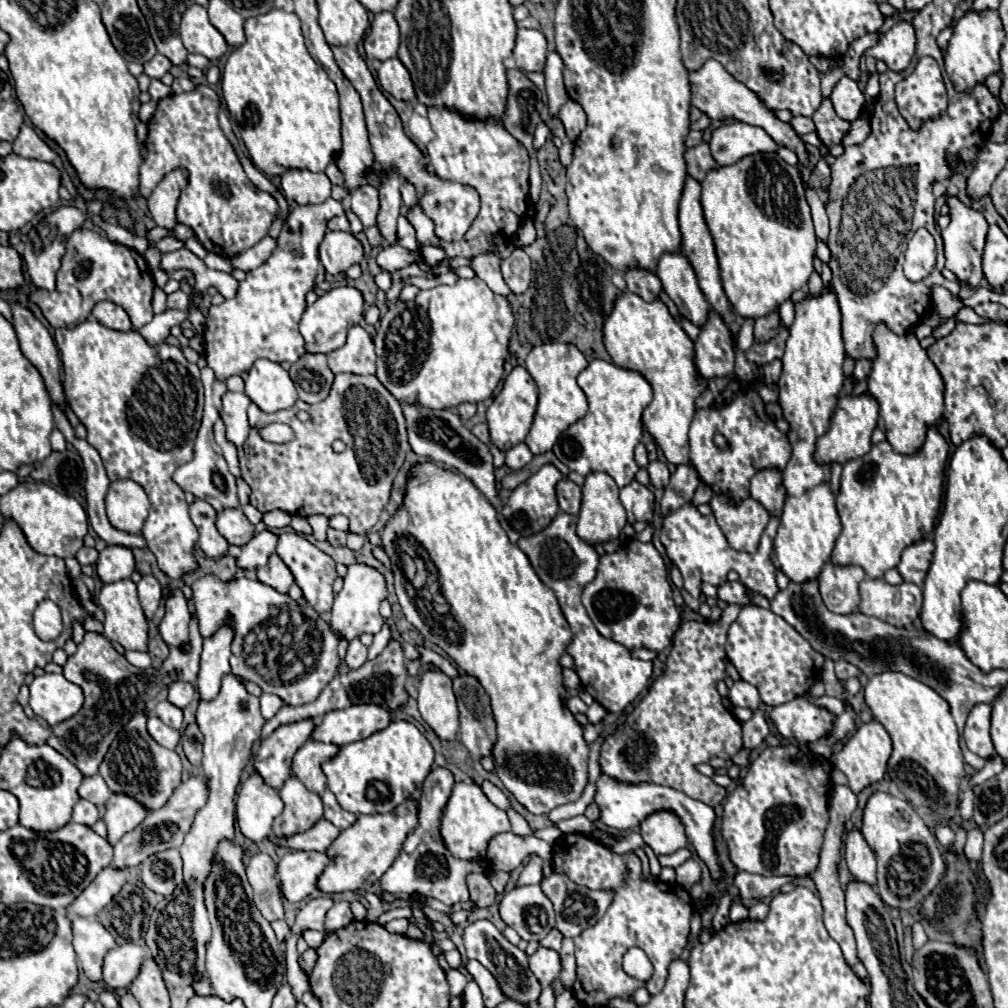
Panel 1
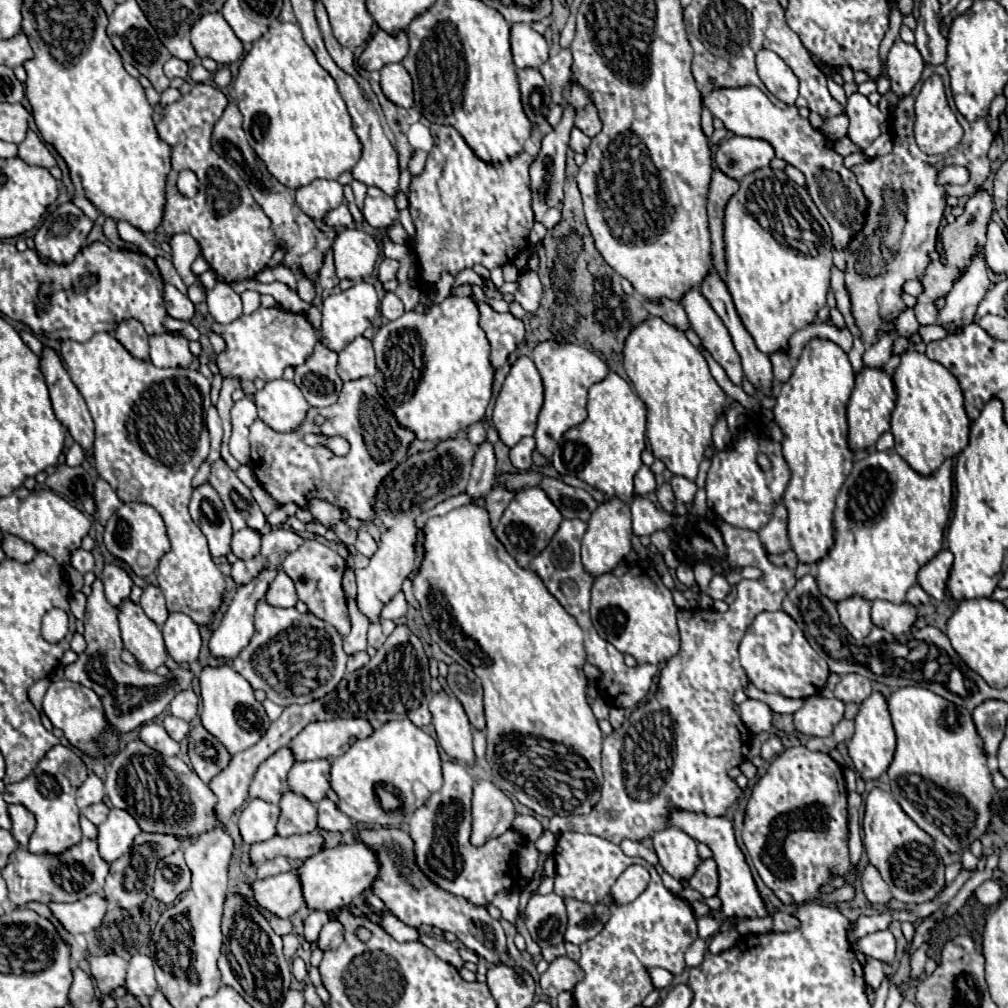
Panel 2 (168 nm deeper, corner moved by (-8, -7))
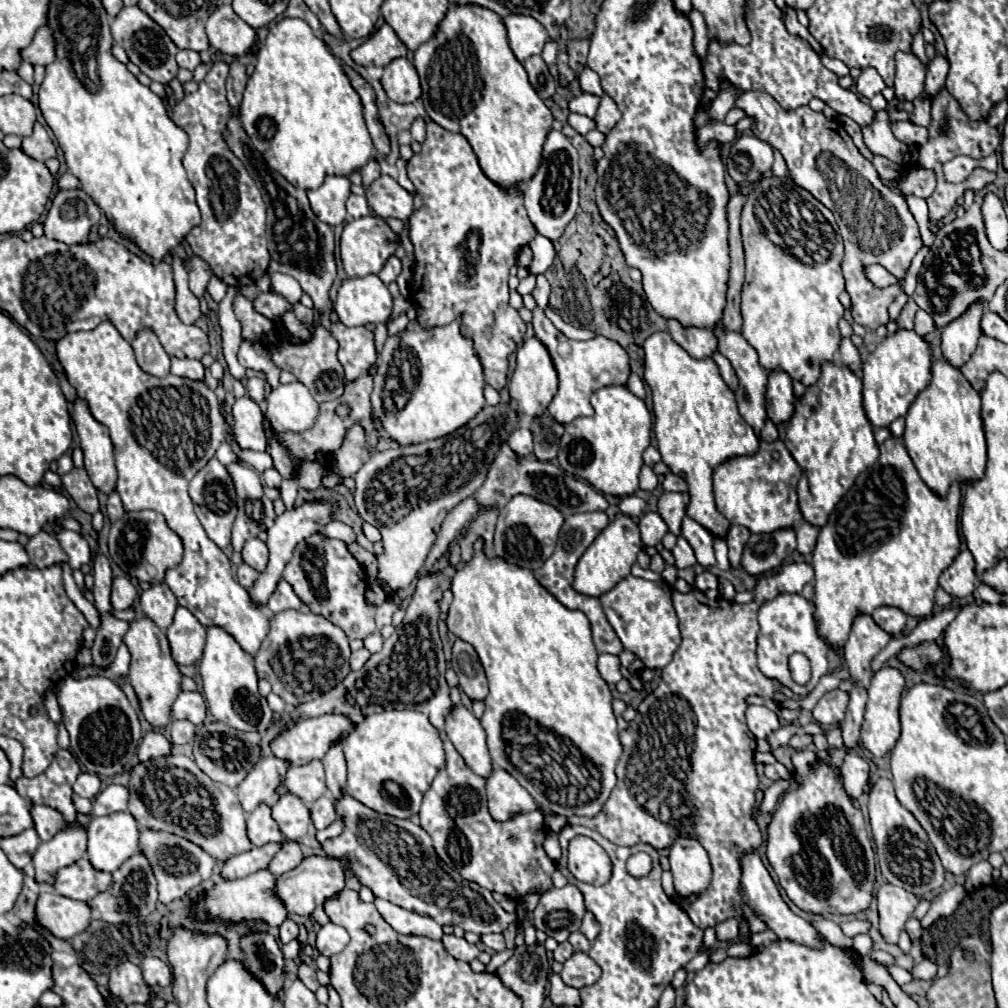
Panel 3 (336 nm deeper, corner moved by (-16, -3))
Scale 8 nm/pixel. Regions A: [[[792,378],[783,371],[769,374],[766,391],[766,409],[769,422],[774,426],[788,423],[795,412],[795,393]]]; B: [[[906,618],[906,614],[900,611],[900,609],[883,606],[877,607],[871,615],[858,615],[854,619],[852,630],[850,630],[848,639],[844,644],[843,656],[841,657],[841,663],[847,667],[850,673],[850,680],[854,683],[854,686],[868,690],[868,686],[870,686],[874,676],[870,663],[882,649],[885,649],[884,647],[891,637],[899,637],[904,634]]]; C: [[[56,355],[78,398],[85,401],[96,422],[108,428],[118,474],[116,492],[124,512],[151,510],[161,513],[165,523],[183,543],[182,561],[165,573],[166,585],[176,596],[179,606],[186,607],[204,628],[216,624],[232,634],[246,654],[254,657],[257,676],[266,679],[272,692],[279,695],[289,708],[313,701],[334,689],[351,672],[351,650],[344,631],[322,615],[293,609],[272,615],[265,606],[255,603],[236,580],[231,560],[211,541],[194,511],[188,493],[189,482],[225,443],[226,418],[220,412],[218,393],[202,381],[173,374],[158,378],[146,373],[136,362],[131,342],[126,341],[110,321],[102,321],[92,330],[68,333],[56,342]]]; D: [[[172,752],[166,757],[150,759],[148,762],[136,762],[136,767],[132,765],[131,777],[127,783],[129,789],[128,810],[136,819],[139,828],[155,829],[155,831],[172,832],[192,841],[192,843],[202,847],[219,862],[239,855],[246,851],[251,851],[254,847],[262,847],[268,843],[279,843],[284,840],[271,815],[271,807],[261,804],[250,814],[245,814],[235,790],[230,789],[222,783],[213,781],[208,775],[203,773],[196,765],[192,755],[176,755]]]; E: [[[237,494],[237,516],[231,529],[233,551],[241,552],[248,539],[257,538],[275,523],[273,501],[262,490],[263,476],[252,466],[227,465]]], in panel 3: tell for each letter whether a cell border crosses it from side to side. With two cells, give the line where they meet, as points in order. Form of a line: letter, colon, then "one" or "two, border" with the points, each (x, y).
A: one
B: two, border (871, 615), (871, 618), (891, 636)
C: two, border (272, 615), (269, 620), (269, 631), (253, 656)
D: two, border (246, 815), (244, 818), (246, 833), (249, 840), (255, 846)
E: one

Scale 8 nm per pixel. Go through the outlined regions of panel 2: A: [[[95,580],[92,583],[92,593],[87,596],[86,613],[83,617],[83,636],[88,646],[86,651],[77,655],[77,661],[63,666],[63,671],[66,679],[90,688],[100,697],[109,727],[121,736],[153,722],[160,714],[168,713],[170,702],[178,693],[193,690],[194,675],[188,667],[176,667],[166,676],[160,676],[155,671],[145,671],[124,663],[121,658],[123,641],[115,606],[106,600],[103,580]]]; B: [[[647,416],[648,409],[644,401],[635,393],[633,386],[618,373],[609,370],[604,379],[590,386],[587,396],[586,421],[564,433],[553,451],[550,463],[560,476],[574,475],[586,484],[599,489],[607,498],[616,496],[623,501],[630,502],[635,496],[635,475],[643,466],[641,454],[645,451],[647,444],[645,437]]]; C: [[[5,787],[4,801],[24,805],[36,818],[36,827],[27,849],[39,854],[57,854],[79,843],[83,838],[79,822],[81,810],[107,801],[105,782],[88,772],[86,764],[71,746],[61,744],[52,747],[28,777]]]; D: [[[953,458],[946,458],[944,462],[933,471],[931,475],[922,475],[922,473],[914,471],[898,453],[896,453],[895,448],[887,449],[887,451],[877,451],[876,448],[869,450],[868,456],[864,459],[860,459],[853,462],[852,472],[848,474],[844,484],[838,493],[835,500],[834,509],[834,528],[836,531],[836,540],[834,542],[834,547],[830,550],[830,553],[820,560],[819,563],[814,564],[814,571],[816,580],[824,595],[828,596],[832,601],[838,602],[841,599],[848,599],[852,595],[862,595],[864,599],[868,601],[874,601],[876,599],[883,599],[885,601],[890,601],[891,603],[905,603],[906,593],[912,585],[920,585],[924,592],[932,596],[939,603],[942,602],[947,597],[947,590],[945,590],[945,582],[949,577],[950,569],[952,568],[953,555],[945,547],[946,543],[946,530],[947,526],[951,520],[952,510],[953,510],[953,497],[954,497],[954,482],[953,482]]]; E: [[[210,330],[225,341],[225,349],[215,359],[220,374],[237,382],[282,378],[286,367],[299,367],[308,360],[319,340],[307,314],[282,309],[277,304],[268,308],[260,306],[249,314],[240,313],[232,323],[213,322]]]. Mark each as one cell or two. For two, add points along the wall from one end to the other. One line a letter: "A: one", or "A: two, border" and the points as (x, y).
A: one
B: one
C: two, border (89, 772), (75, 793), (77, 806), (81, 809)
D: two, border (944, 547), (917, 571), (915, 576), (917, 583)
E: one

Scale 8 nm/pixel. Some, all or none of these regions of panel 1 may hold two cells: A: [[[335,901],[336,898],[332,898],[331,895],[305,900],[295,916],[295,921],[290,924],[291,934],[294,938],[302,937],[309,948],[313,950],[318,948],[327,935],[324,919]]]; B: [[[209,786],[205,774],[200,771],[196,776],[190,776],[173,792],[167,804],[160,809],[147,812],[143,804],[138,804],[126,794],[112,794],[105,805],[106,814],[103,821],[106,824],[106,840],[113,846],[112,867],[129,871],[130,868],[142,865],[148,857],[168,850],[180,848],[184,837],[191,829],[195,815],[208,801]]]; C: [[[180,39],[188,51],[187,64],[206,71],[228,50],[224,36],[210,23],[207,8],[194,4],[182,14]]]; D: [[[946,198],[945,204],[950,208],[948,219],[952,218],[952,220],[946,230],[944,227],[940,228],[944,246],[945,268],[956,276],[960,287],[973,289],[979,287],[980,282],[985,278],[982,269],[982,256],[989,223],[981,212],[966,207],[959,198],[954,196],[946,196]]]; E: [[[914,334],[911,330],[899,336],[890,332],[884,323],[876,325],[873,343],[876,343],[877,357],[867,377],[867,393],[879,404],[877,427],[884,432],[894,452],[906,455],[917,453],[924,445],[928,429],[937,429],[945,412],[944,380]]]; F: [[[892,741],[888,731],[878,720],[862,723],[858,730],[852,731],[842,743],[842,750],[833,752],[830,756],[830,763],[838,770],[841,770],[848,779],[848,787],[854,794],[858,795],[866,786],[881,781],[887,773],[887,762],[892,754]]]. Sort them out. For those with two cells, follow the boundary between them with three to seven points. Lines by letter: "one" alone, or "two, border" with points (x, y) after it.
A: two, border (324, 932), (319, 929), (306, 929), (302, 936)
B: two, border (148, 812), (139, 824), (128, 831), (113, 847)
C: two, border (188, 53), (200, 53), (213, 62)
D: one
E: one
F: one

